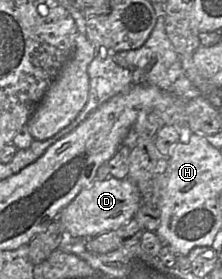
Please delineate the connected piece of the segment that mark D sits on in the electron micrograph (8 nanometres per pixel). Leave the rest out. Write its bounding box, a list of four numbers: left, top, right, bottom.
[57,177,141,237]

